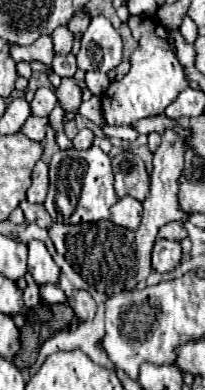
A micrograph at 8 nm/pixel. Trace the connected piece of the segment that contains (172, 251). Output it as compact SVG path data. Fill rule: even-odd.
M157 239L153 245L153 269L159 273L173 271L181 261L181 245L177 241Z

